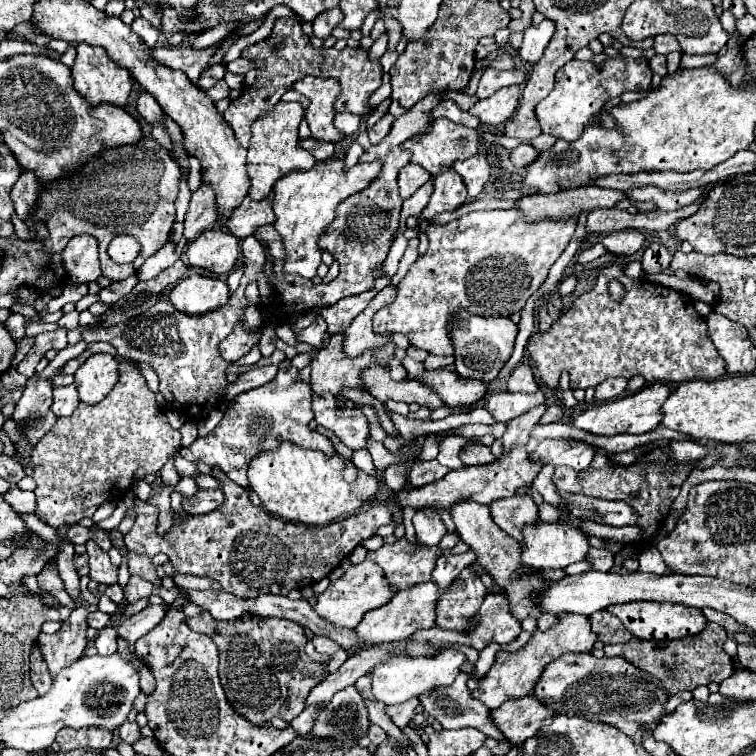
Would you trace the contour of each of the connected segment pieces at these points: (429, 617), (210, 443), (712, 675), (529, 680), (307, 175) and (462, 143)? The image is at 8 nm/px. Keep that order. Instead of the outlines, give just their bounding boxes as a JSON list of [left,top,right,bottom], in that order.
[[355,580,449,644],[181,358,335,488],[605,622,735,696],[473,614,597,708],[273,158,381,278],[403,118,481,176]]

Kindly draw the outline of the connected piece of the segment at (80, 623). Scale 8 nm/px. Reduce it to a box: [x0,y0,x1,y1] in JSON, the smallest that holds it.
[37,608,87,678]

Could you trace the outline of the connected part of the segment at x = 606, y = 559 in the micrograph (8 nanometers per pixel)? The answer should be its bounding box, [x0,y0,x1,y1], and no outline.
[585,548,613,572]

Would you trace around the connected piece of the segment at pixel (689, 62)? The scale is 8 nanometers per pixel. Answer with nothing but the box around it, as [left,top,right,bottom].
[681,54,717,70]

